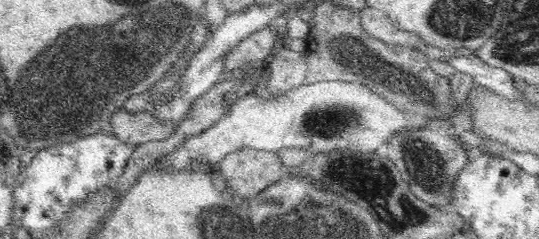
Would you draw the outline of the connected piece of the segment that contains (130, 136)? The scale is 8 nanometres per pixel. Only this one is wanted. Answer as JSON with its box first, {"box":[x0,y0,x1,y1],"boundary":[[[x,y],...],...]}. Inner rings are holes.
{"box":[108,108,176,148],"boundary":[[[125,108],[112,113],[108,122],[115,136],[133,148],[147,141],[166,139],[176,129],[176,125],[164,125],[148,111],[128,113]]]}

